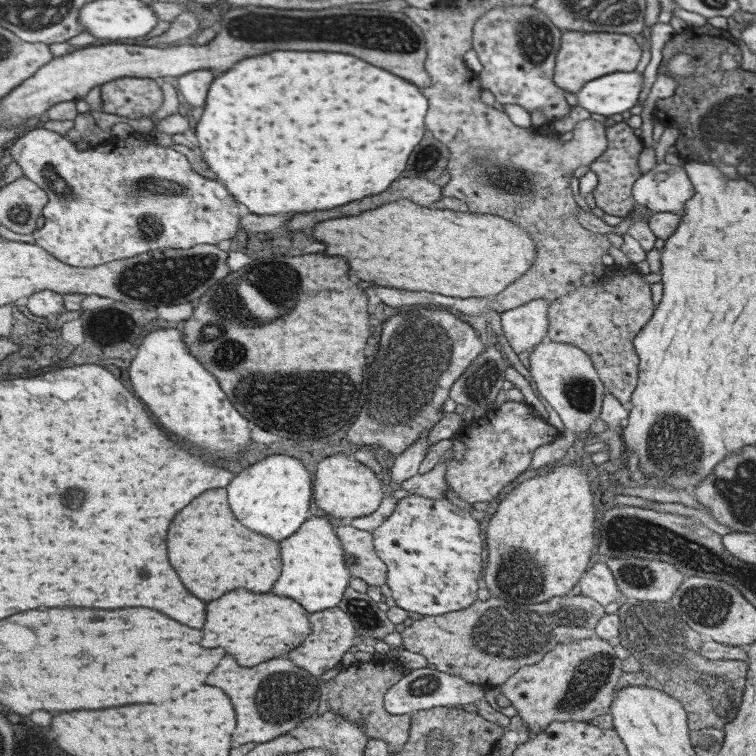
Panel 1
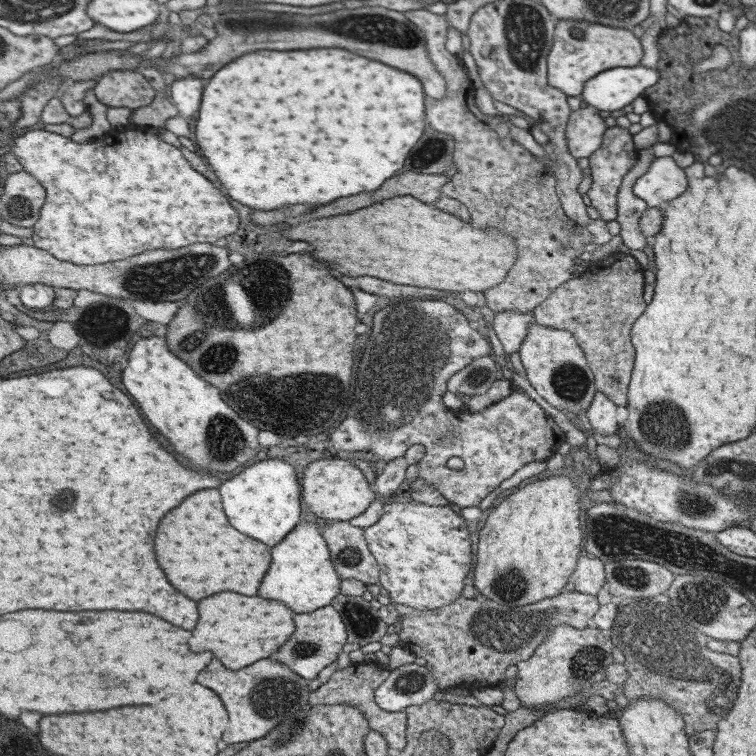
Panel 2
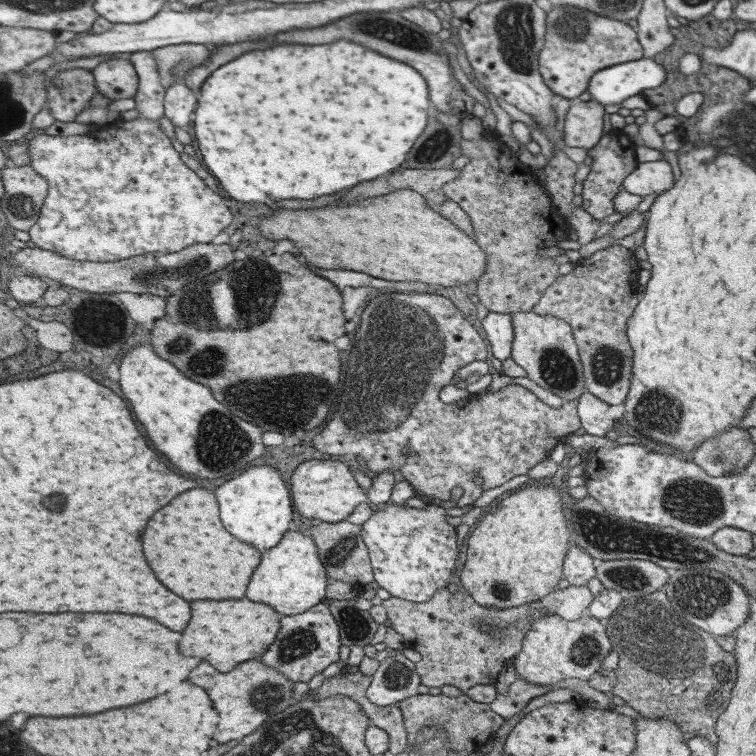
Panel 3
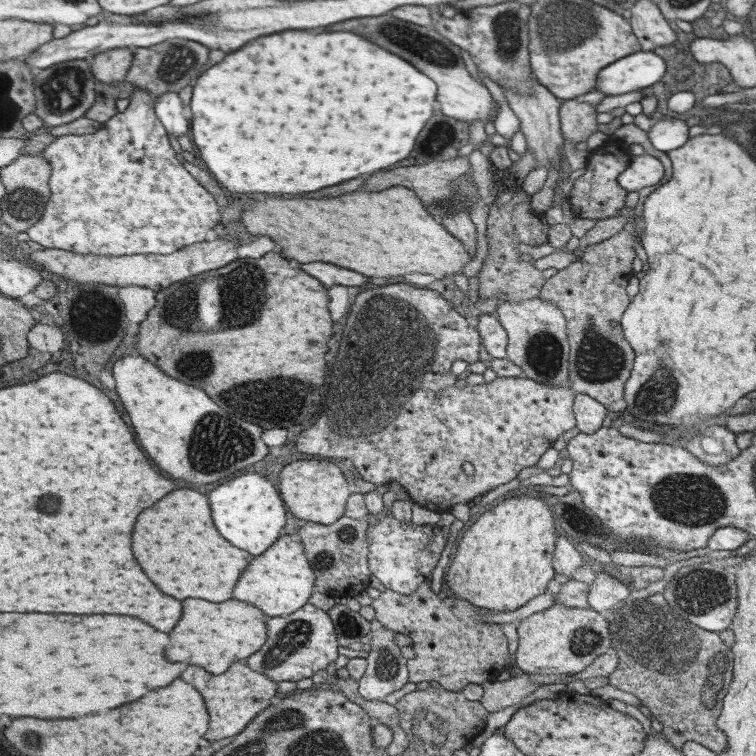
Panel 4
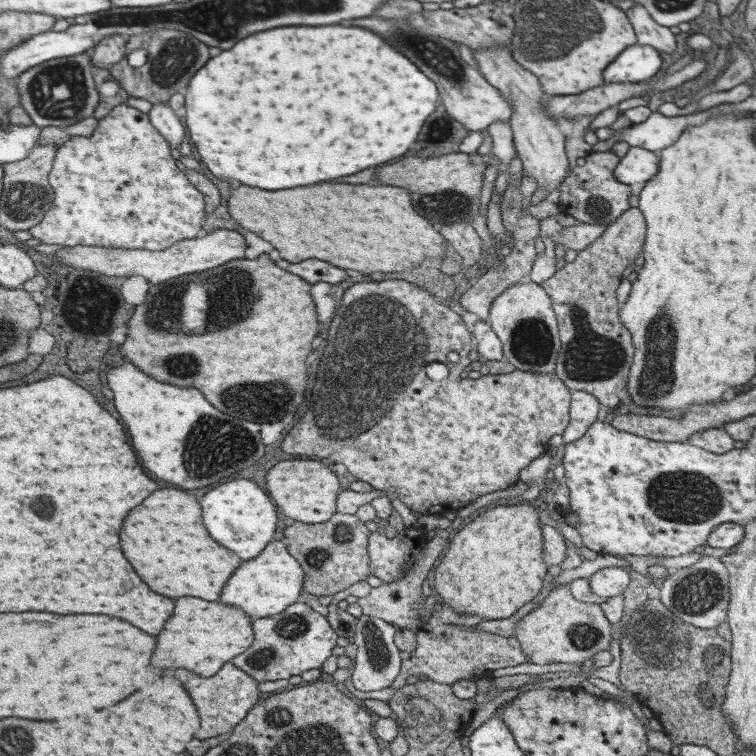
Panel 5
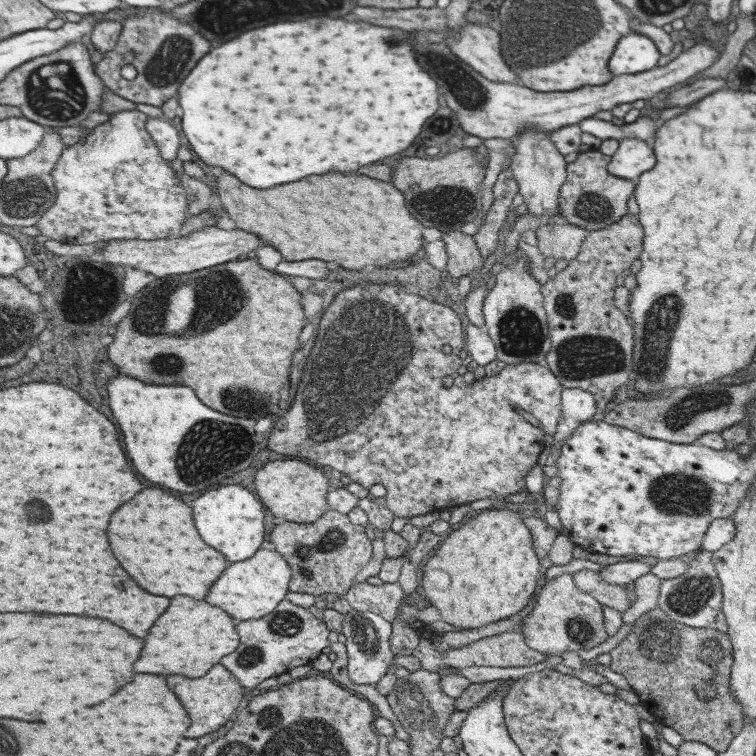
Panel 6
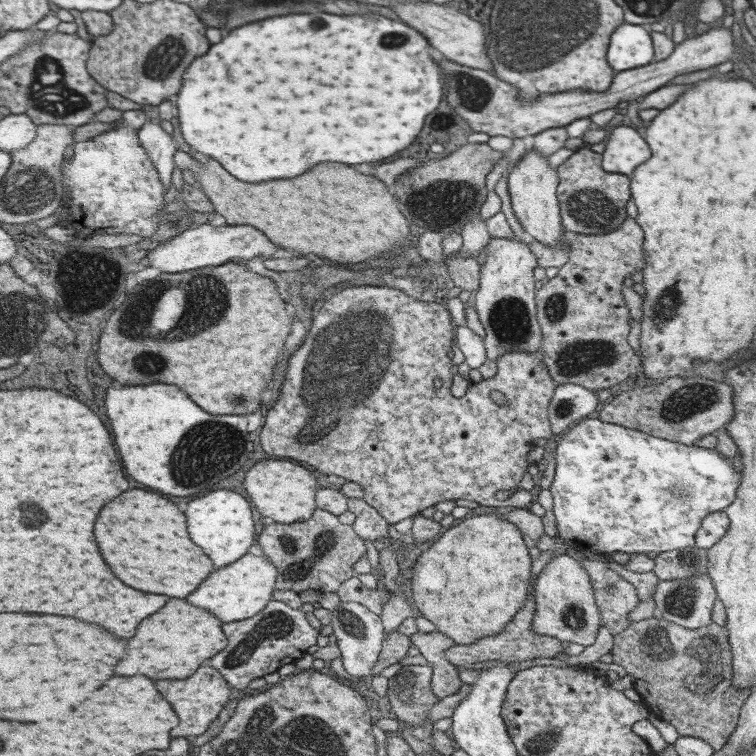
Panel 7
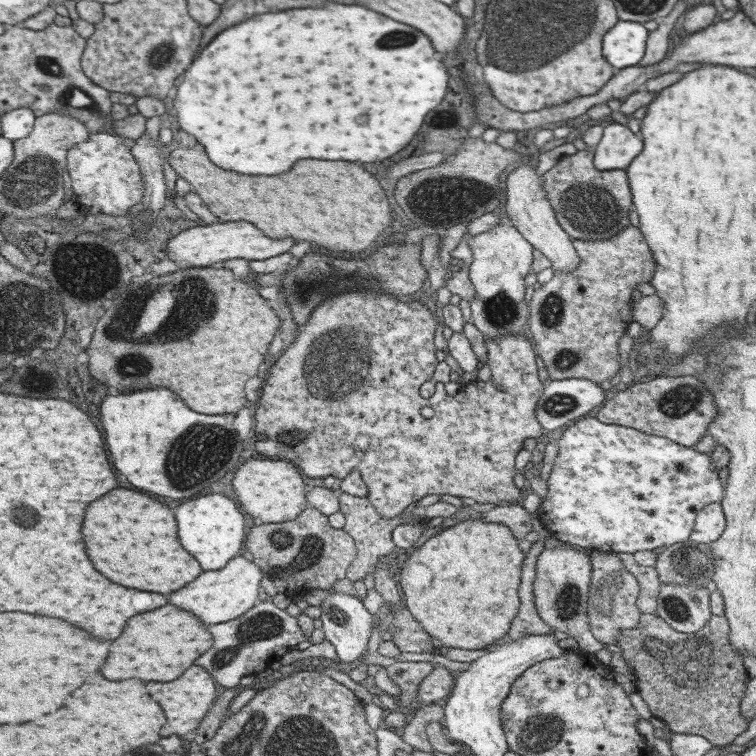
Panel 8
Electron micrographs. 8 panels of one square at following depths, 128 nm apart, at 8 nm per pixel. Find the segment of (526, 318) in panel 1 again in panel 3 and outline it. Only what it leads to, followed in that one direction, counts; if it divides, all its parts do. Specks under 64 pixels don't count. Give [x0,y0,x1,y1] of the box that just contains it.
[479,312,513,361]

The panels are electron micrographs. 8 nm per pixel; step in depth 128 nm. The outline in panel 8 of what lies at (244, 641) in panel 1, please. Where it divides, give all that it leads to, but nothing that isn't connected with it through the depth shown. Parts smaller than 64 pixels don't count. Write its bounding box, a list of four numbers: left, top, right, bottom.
[101,604,216,682]

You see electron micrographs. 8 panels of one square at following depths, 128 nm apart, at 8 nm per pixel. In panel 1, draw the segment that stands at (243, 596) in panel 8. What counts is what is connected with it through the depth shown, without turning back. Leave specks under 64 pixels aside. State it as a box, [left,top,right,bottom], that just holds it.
[273,517,352,613]

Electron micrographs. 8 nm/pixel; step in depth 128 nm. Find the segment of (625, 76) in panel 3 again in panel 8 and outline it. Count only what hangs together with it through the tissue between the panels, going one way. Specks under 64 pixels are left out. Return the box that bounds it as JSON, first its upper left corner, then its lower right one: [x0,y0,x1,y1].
[605,18,647,70]

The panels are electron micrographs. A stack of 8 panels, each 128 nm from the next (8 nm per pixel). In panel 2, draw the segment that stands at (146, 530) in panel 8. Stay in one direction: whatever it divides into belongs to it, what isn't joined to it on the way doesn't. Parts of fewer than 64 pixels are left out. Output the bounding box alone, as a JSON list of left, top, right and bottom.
[157,488,269,600]

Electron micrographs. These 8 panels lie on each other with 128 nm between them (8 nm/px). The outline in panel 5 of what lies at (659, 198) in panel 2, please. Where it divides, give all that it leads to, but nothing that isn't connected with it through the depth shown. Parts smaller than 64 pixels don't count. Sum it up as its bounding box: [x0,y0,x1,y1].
[615,147,659,187]

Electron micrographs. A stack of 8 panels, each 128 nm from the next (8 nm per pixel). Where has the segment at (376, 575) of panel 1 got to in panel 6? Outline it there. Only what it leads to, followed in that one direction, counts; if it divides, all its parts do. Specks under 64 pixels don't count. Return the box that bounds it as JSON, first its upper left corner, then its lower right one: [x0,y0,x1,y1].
[269,510,371,596]

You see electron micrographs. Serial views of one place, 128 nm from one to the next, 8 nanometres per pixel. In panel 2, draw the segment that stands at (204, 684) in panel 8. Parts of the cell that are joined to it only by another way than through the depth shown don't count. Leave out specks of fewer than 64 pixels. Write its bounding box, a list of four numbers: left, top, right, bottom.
[197,658,312,742]

